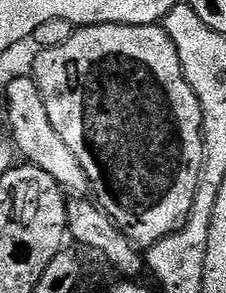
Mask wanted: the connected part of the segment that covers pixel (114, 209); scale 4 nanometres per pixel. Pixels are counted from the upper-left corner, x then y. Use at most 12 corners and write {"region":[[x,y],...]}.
{"region":[[85,24],[30,75],[137,248],[190,218],[202,106],[160,24]]}

